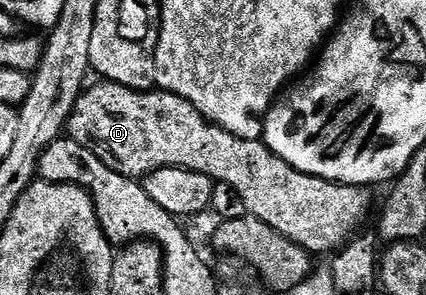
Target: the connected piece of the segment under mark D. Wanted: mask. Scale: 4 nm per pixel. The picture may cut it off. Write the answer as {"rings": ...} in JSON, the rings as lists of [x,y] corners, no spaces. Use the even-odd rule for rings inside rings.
{"rings":[[[104,79],[98,83],[100,85],[88,84],[76,99],[71,117],[65,126],[65,133],[72,141],[81,143],[81,147],[93,151],[93,155],[97,155],[97,159],[101,159],[105,167],[116,169],[126,177],[142,179],[158,169],[175,166],[204,173],[215,183],[228,184],[250,216],[269,223],[273,231],[281,231],[281,235],[285,235],[312,255],[331,255],[342,249],[352,240],[354,233],[351,232],[366,219],[367,212],[371,209],[370,188],[361,185],[339,185],[335,181],[305,175],[285,163],[285,159],[277,156],[262,140],[241,139],[219,125],[212,125],[198,107],[183,97],[178,97],[176,93],[140,91]]]}

